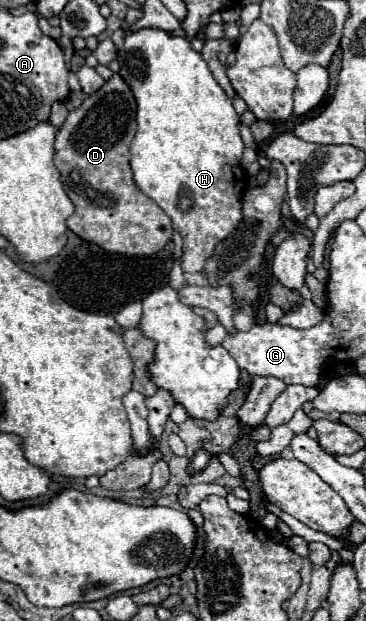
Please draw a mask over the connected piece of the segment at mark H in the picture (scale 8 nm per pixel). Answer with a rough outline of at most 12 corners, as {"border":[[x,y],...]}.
{"border":[[130,31],[130,167],[204,269],[242,221],[240,115],[184,37]]}

